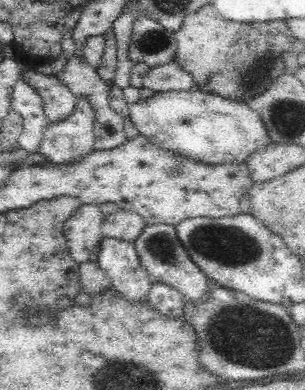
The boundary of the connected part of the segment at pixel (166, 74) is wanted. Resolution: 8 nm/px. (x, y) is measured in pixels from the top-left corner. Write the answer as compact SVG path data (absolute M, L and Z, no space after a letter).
M177 59L150 69L144 77L142 87L157 93L168 91L195 90L196 82L192 74L184 70Z

